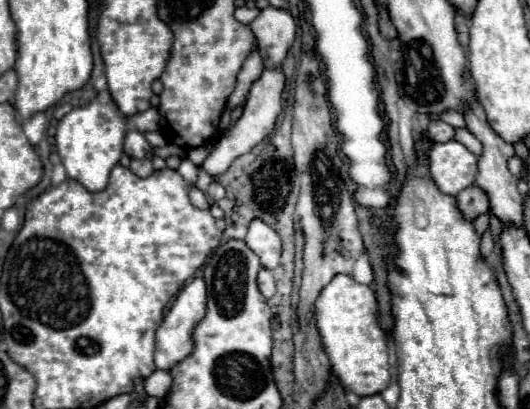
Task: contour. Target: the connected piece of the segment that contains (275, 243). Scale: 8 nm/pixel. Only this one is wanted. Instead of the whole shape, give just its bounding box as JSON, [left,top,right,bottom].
[245,218,281,270]

